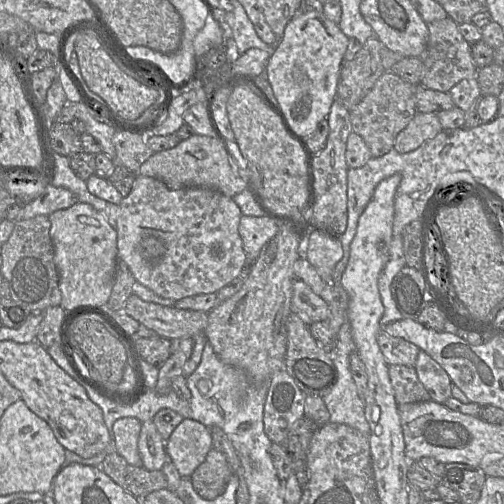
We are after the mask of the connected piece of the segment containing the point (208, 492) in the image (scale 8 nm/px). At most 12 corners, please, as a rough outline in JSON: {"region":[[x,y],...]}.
{"region":[[212,447],[190,476],[206,500],[230,480],[225,456]]}

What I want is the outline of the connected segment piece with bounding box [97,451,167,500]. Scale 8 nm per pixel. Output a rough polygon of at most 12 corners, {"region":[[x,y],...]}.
{"region":[[116,451],[97,467],[140,500],[167,487],[161,470],[132,466]]}

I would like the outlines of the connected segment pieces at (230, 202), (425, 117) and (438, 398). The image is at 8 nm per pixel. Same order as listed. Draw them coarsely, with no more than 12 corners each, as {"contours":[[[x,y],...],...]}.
{"contours":[[[136,175],[118,259],[178,301],[246,268],[233,198]],[[417,112],[393,148],[414,151],[443,128],[436,112]],[[421,350],[417,376],[431,400],[443,404],[452,396],[452,381]]]}

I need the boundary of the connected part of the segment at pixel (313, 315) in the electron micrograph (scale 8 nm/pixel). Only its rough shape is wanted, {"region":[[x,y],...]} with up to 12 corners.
{"region":[[302,280],[291,312],[308,324],[329,318],[328,303]]}

